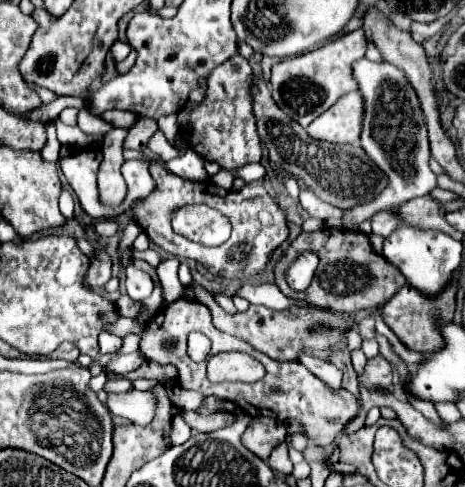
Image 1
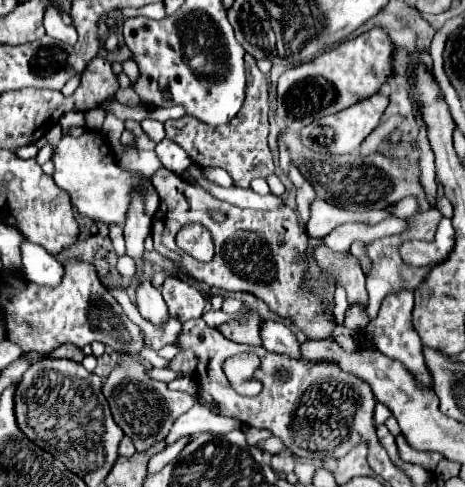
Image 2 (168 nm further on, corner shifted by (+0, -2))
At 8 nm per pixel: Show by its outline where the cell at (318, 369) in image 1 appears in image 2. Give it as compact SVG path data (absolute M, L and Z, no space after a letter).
M264 321L260 333L262 333L264 347L268 351L300 359L300 341L296 339L296 335L290 327L286 327L282 323L274 323L274 321Z

